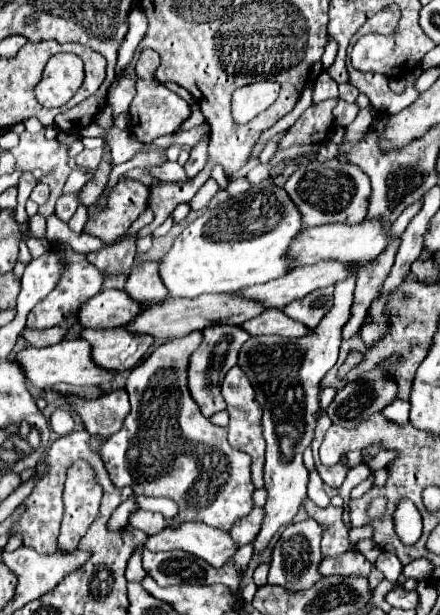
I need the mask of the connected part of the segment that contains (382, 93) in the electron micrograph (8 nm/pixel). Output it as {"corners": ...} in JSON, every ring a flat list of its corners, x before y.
{"corners":[[348,59,349,82,361,93,365,93,373,105,375,111,379,113,399,113,407,105,411,105,419,95,413,89,413,81,421,75,423,69,415,69,413,75,407,77,407,89,403,93,393,93,389,89,389,77,381,73,363,73,353,68,350,59]]}

